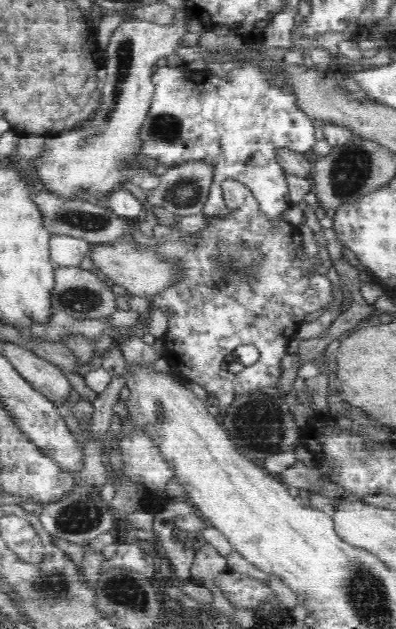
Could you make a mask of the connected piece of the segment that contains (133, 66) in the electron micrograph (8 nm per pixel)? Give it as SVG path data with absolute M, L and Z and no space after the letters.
M124 17L110 36L106 49L109 56L105 66L107 82L103 86L103 102L97 112L79 129L63 130L48 136L41 156L22 164L24 167L35 164L43 190L55 191L56 195L65 199L75 198L77 202L83 202L78 198L79 191L93 196L97 193L109 195L114 187L124 186L125 181L146 191L160 183L159 176L132 163L132 159L139 156L138 149L134 148L134 139L138 138L138 130L150 109L154 93L154 84L150 80L150 75L154 73L153 64L163 56L169 56L169 61L173 63L182 63L175 50L181 46L181 35L187 32L186 24L187 19L158 25L145 19Z

